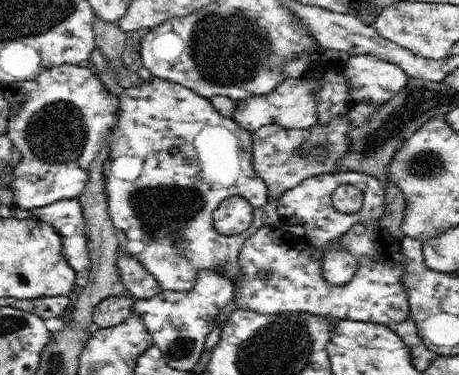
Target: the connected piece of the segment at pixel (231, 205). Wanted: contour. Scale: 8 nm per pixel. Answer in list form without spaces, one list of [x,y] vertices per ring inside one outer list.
[[[232,196],[224,200],[213,212],[216,232],[233,236],[246,231],[252,223],[252,204],[242,196]]]

